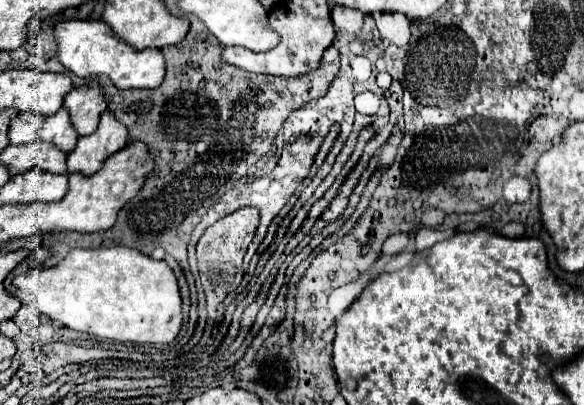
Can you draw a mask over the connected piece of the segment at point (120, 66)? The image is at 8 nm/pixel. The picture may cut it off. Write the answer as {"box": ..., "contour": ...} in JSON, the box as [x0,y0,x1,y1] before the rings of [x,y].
{"box":[54,20,164,90],"contour":[[[68,20],[54,26],[54,38],[58,44],[56,60],[80,78],[108,76],[118,90],[128,88],[158,88],[164,80],[164,58],[160,50],[132,50],[120,42],[112,30],[100,20]]]}

